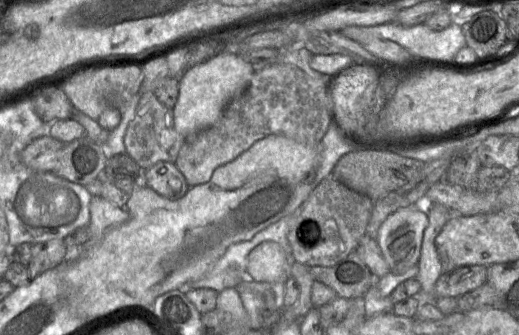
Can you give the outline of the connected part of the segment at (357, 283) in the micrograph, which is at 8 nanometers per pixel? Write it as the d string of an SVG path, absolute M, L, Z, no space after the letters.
M356 250L333 266L313 266L309 270L314 280L332 288L338 297L347 300L364 297L376 282Z

